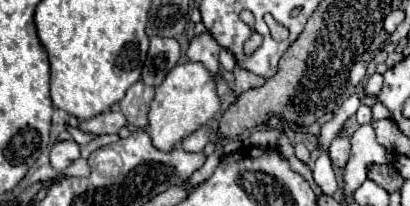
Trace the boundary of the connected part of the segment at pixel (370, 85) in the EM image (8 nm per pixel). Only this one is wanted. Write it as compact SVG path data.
M373 73L367 81L365 81L365 87L363 87L363 93L375 93L379 95L379 89L383 87L383 77L379 73Z

